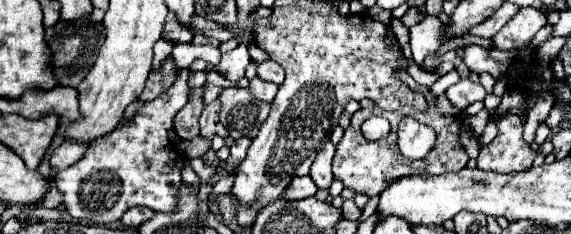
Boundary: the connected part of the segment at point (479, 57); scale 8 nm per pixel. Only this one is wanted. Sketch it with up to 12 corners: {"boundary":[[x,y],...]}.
{"boundary":[[482,46],[464,48],[464,64],[470,72],[504,74]]}

